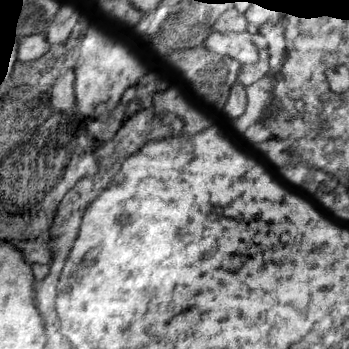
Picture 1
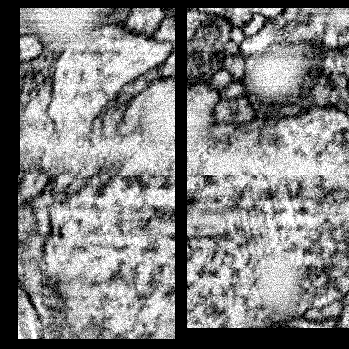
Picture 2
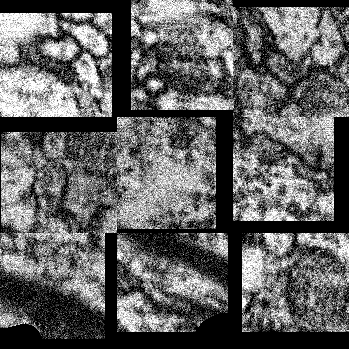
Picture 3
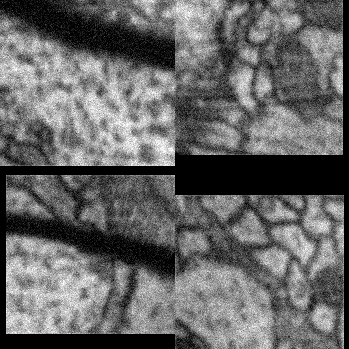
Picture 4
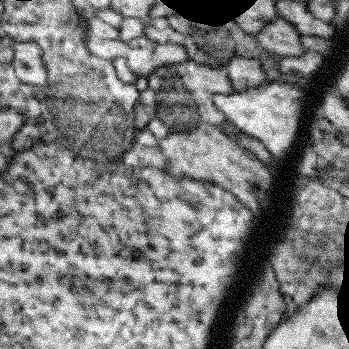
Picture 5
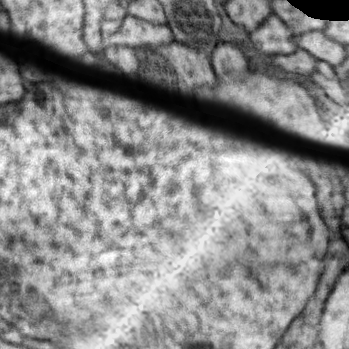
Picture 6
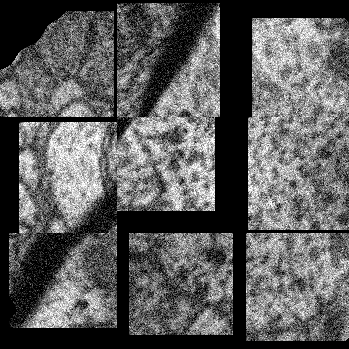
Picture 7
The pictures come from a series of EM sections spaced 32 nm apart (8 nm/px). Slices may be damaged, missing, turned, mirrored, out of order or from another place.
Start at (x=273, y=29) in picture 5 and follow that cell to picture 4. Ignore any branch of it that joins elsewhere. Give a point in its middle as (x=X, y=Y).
(x=251, y=230)

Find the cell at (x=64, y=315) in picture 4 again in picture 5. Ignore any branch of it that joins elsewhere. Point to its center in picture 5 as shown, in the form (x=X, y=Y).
(x=134, y=292)

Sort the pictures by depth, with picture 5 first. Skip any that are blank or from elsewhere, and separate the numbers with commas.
5, 2, 3, 6, 7, 1, 4

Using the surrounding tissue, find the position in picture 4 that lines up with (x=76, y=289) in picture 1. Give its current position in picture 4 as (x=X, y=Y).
(x=94, y=274)

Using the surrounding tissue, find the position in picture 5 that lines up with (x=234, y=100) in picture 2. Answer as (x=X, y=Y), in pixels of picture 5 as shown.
(x=139, y=145)

